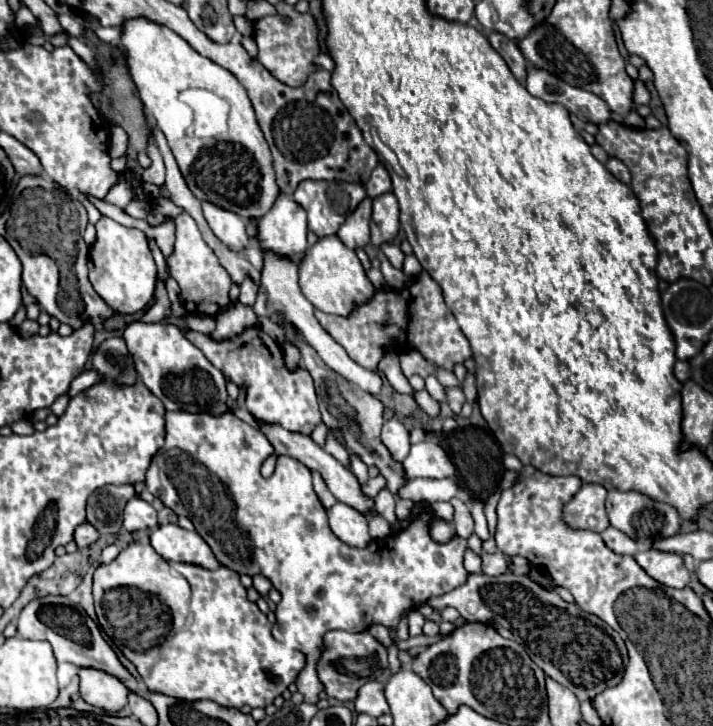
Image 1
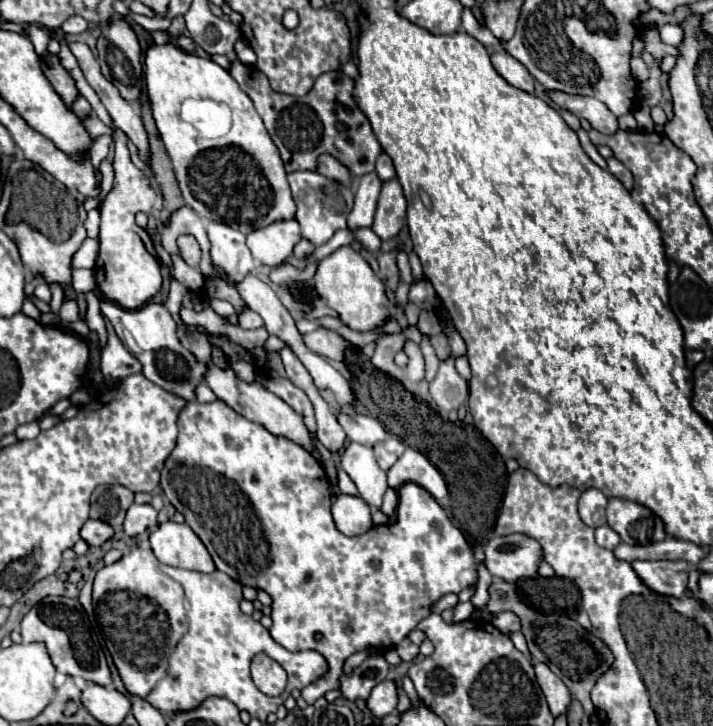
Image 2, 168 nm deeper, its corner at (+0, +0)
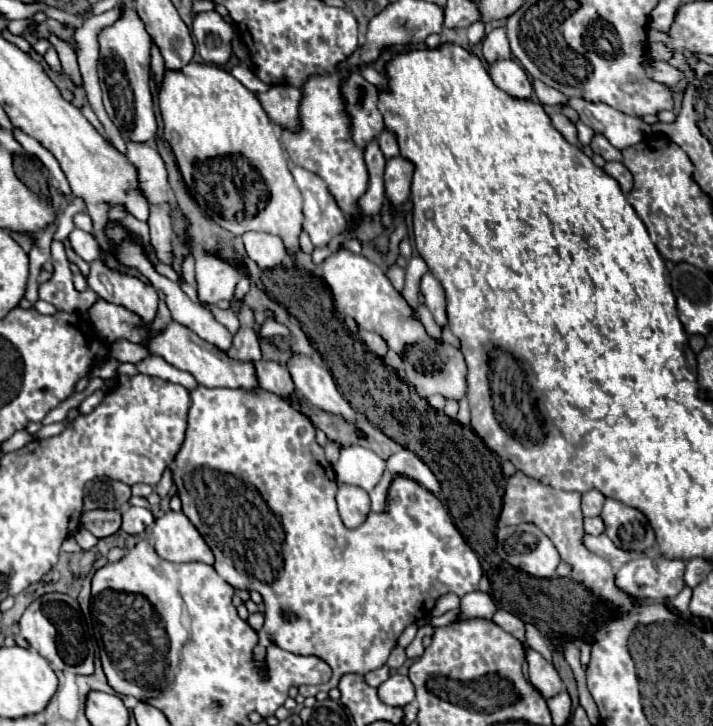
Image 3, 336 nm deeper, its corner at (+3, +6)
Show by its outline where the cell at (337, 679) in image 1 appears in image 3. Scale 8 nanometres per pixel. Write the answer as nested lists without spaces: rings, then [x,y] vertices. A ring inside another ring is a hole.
[[[383,665],[383,667],[379,667],[379,669],[373,669],[373,671],[369,671],[367,675],[363,675],[365,683],[371,685],[371,687],[379,687],[387,677],[389,677],[389,667],[387,667],[387,665]]]

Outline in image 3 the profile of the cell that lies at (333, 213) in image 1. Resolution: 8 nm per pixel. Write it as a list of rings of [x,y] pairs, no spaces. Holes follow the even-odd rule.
[[[289,165],[289,169],[303,195],[303,229],[309,233],[315,247],[325,247],[333,237],[345,231],[347,217],[319,175],[297,165]]]

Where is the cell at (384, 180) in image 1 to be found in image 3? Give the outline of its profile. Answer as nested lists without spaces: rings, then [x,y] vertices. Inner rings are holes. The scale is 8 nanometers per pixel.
[[[383,131],[383,133],[379,135],[379,147],[381,147],[385,159],[393,159],[393,157],[399,155],[397,141],[395,141],[395,137],[393,137],[389,131]]]

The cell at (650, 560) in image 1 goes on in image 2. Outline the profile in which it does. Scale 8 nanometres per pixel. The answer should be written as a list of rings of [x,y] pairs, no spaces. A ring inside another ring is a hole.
[[[634,561],[632,569],[654,593],[678,599],[686,595],[690,571],[690,563],[686,561]]]

